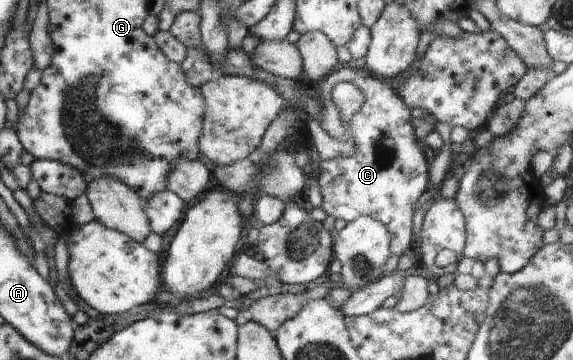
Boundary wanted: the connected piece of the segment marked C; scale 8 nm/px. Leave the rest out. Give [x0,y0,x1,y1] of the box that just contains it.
[319,67,429,258]

